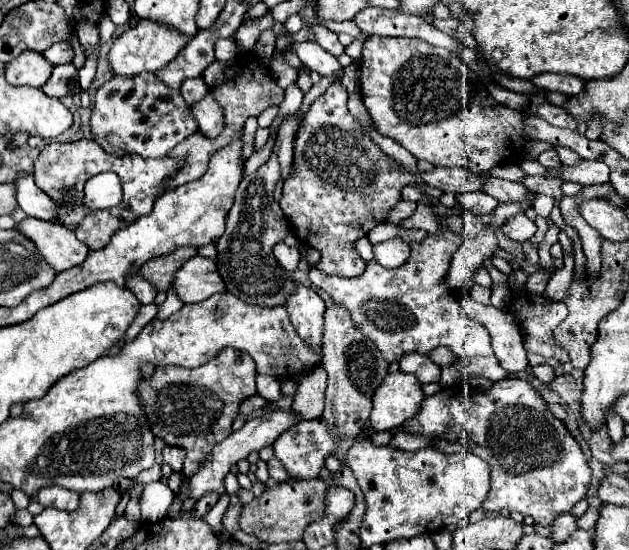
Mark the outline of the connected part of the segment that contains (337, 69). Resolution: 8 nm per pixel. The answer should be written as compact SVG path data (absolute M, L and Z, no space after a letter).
M302 42L302 44L290 44L296 52L296 56L308 64L310 70L318 72L320 76L340 76L342 74L342 66L338 62L336 56L328 54L324 48L320 48L318 44L312 42Z

